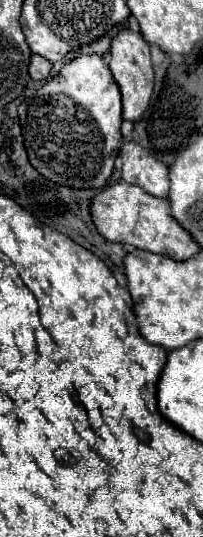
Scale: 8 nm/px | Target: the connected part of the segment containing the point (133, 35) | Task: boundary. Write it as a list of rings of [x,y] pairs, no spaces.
[[[124,28],[114,40],[112,40],[112,60],[110,60],[110,70],[114,74],[114,80],[120,86],[122,92],[122,114],[128,122],[136,124],[142,114],[146,112],[148,104],[150,104],[150,96],[154,90],[154,70],[152,70],[152,62],[150,62],[150,46],[142,40],[140,32],[132,32],[128,28]]]

